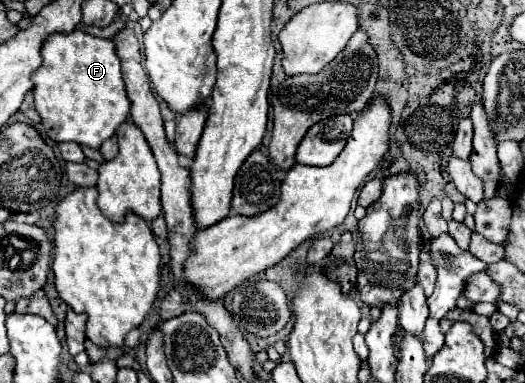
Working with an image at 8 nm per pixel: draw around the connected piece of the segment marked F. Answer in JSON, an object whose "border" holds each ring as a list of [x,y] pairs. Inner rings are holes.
{"border":[[[72,31],[66,35],[52,35],[44,41],[42,67],[32,75],[34,103],[42,117],[46,133],[52,141],[74,141],[92,149],[100,149],[102,143],[114,135],[114,131],[130,117],[130,99],[120,73],[120,59],[110,39],[100,39],[84,31]]]}

